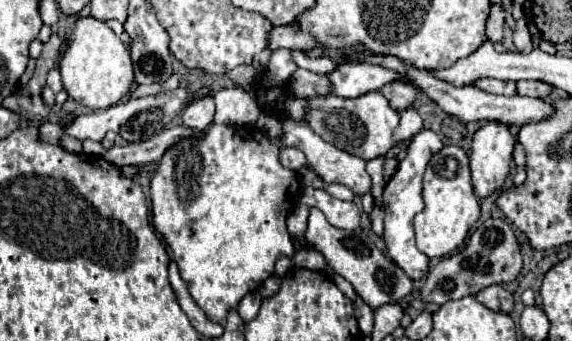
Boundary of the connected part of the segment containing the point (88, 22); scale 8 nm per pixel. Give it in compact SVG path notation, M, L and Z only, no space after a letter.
M94 17L78 19L70 39L72 41L64 53L64 59L60 61L62 83L66 93L76 103L92 111L104 111L122 101L134 83L134 69L126 45L114 35L114 31L104 21L98 21Z

